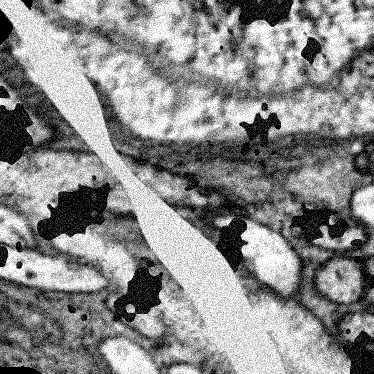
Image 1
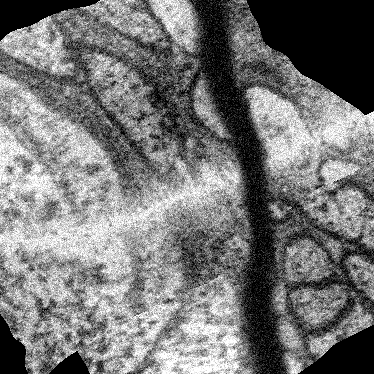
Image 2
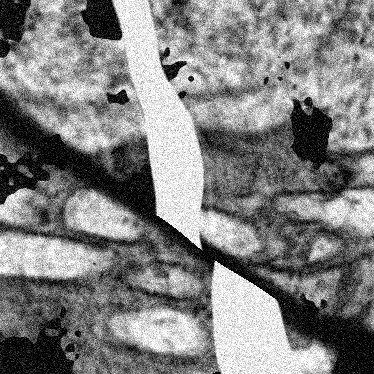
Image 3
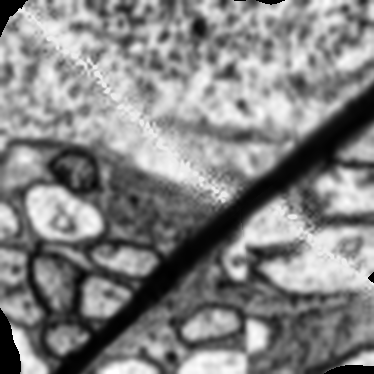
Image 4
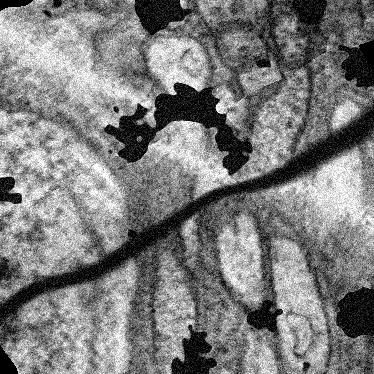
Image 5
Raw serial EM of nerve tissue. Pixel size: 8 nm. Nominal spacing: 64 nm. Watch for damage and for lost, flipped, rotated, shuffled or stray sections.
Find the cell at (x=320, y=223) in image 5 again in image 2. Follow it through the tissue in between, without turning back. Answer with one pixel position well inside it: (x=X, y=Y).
(x=276, y=123)

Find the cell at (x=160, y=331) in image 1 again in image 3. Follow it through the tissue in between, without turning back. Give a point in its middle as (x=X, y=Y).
(x=158, y=279)

